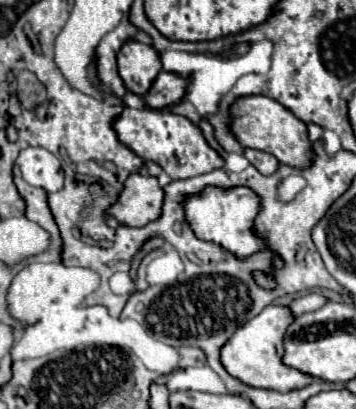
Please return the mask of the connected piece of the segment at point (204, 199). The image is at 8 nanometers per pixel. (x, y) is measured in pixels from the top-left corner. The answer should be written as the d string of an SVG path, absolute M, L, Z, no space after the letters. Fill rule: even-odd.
M205 186L199 194L185 196L181 206L183 206L189 228L193 230L193 234L199 240L213 242L213 244L225 248L227 252L231 252L239 260L245 260L245 258L253 256L255 252L267 250L265 240L255 234L255 218L259 216L259 212L263 208L261 196L257 192L253 192L251 188L247 188L247 186L235 186L235 188Z

